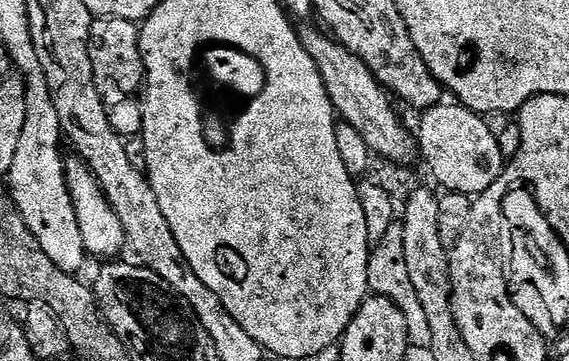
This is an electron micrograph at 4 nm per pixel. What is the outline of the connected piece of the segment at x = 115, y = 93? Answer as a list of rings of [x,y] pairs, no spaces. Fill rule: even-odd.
[[[125,18],[110,19],[105,22],[105,33],[108,35],[108,47],[98,48],[92,55],[91,70],[96,76],[94,84],[101,97],[101,102],[110,108],[109,124],[113,130],[123,138],[137,136],[141,129],[141,115],[137,111],[138,105],[133,97],[139,92],[143,77],[143,62],[139,60],[139,50],[132,46],[136,35],[131,22]],[[93,57],[93,58],[92,58]],[[132,97],[132,101],[129,101]],[[112,107],[112,109],[111,109]]]

